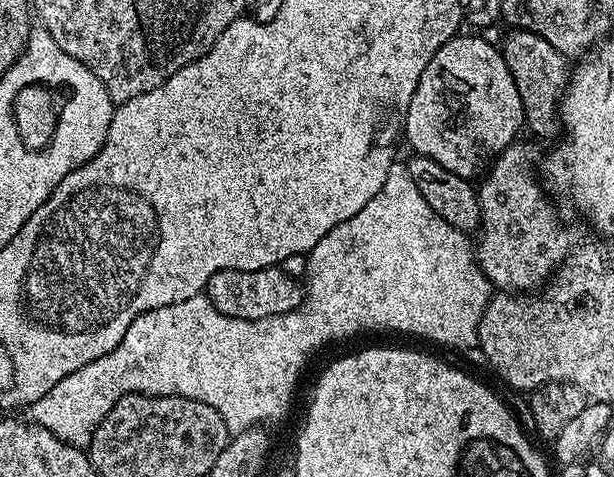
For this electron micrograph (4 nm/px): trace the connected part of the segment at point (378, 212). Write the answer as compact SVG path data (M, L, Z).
M392 164L389 175L385 175L385 183L381 183L381 191L377 191L377 195L373 195L373 199L369 199L369 203L365 203L365 207L361 207L361 211L357 211L357 215L353 215L353 219L345 219L345 223L337 223L337 227L333 227L333 231L329 231L329 235L325 235L325 239L321 239L321 243L317 243L317 247L313 247L310 253L306 254L305 282L307 281L307 285L305 284L305 296L298 309L250 321L240 317L230 317L217 311L217 307L212 303L210 297L200 295L193 299L185 299L181 303L173 303L165 307L157 307L153 311L145 311L141 315L137 315L137 319L133 319L133 323L129 323L129 331L125 331L121 343L117 343L117 347L113 347L113 351L109 351L109 355L101 355L101 359L93 359L93 363L85 363L85 367L73 371L73 375L65 375L65 379L61 379L61 383L57 383L57 387L53 387L53 391L45 391L45 395L41 395L41 399L33 402L29 407L30 420L60 437L67 445L87 447L91 443L91 434L103 422L105 415L109 415L109 411L115 406L117 399L130 393L146 393L149 397L188 397L209 403L209 407L216 409L223 422L227 424L228 434L234 435L246 429L262 426L265 423L263 421L269 417L281 416L286 411L287 404L290 403L291 396L295 393L295 388L299 385L299 376L302 375L307 360L322 345L327 345L330 341L343 341L346 337L361 332L362 329L396 329L399 333L412 333L415 337L424 337L425 340L436 341L439 345L452 345L455 349L474 350L479 344L481 315L485 311L487 302L493 296L493 286L487 276L483 274L482 269L479 268L479 263L475 260L472 242L467 242L467 237L468 234L464 230L445 223L445 219L441 219L441 215L437 215L437 211L433 211L433 207L429 207L429 203L425 203L425 199L421 199L421 191L417 187L417 183L413 183L413 179L409 179L406 164Z

